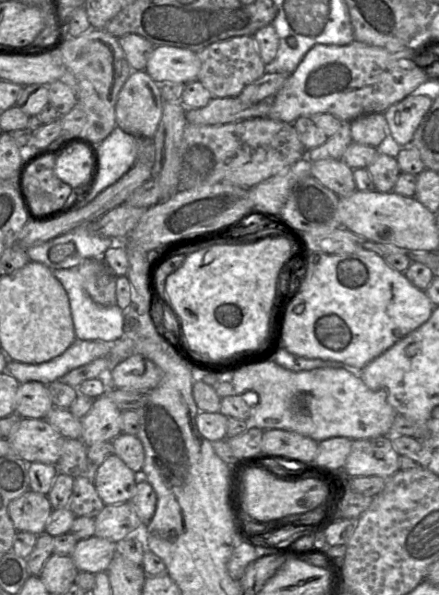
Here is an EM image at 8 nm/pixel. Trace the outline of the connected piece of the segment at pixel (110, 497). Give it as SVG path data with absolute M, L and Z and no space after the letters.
M111 453L98 467L93 483L103 503L114 505L131 501L141 478Z

